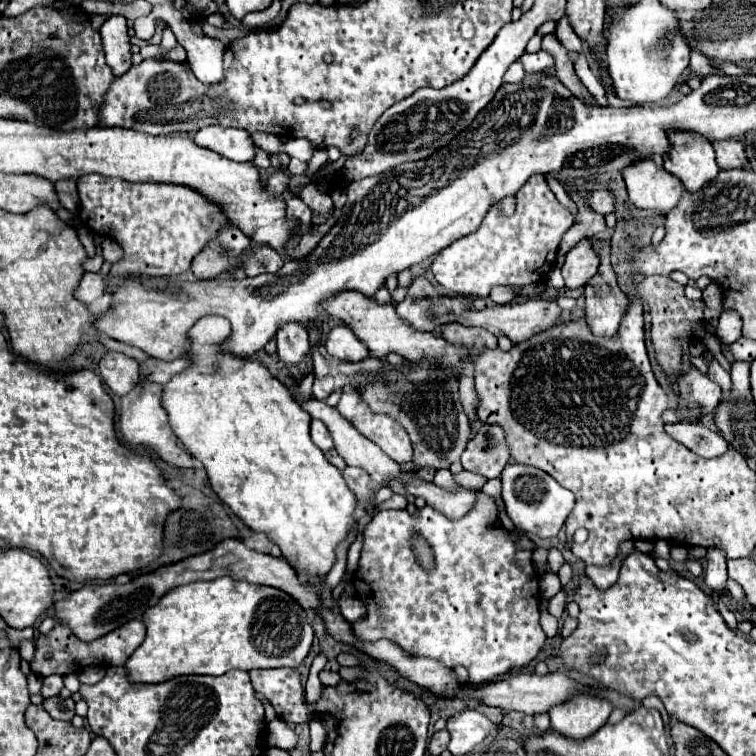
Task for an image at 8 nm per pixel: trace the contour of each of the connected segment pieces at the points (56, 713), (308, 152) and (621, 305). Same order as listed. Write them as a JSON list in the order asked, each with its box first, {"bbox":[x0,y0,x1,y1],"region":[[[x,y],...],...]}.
[{"bbox":[43,696,75,720],"region":[[[53,696],[43,702],[43,708],[55,720],[71,720],[75,716],[75,702],[71,698],[63,700],[61,696]]]},{"bbox":[287,138,314,162],"region":[[[290,138],[287,141],[289,144],[289,154],[290,157],[297,158],[304,162],[309,162],[312,155],[314,148],[306,138]]]},{"bbox":[585,240,629,338],"region":[[[595,240],[593,250],[597,252],[601,264],[597,274],[585,284],[585,320],[595,336],[613,338],[619,330],[619,324],[629,306],[629,298],[617,288],[615,272],[609,262],[609,240]]]}]

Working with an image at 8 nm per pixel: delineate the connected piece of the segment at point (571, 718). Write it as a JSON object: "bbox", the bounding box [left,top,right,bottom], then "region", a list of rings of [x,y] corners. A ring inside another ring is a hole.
{"bbox":[549,698,613,740],"region":[[[573,698],[569,706],[555,706],[549,710],[551,730],[569,740],[585,740],[593,736],[609,718],[613,706],[601,698]]]}

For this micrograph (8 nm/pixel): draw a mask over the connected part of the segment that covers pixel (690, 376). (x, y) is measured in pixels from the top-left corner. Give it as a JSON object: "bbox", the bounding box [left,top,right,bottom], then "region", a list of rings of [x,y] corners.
{"bbox":[679,368,721,414],"region":[[[691,368],[679,378],[679,392],[681,398],[691,398],[693,406],[699,408],[701,414],[713,412],[721,402],[721,388],[697,368]]]}

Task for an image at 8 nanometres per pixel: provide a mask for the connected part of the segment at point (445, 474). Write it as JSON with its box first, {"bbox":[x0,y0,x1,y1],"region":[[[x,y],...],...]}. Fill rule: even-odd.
{"bbox":[433,470,458,490],"region":[[[437,470],[433,483],[439,487],[445,487],[446,490],[455,490],[458,486],[450,470]]]}

